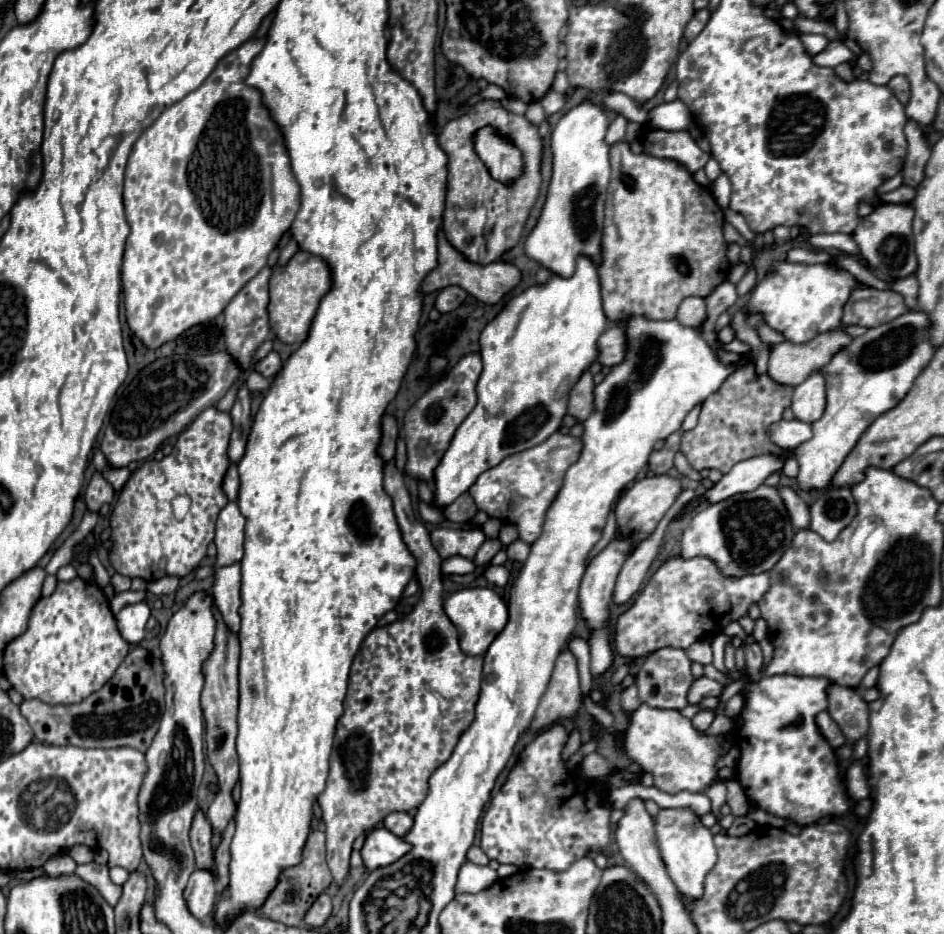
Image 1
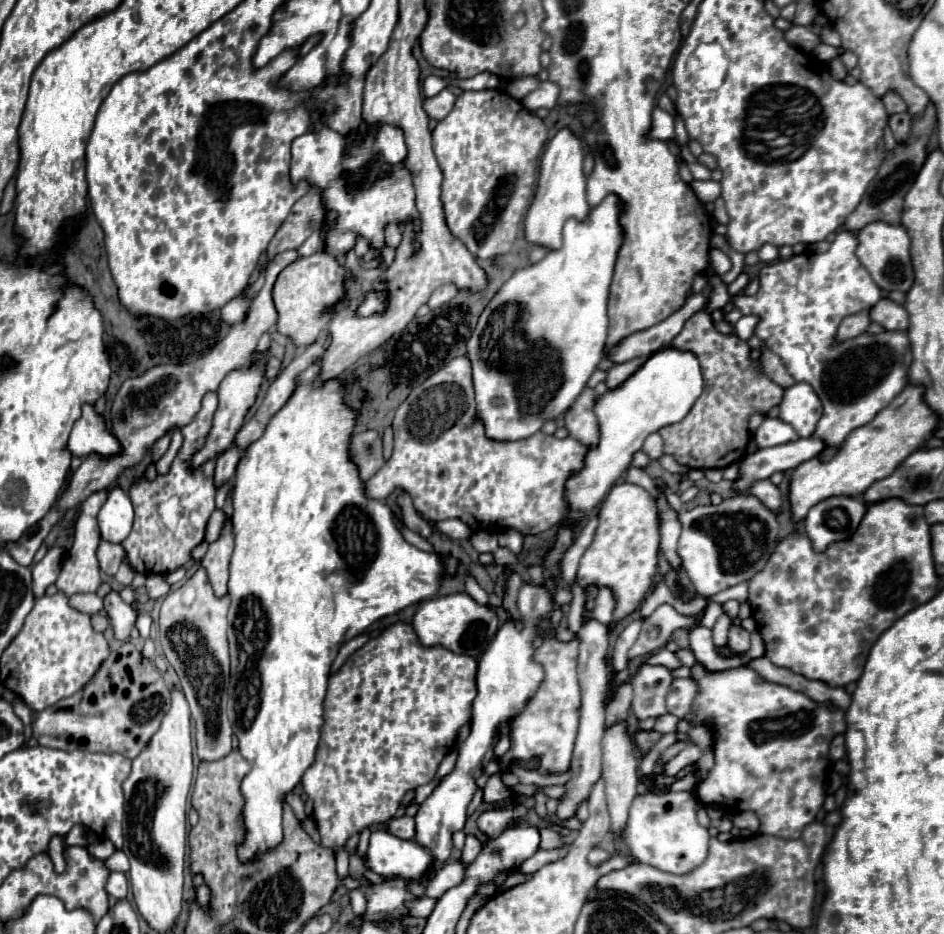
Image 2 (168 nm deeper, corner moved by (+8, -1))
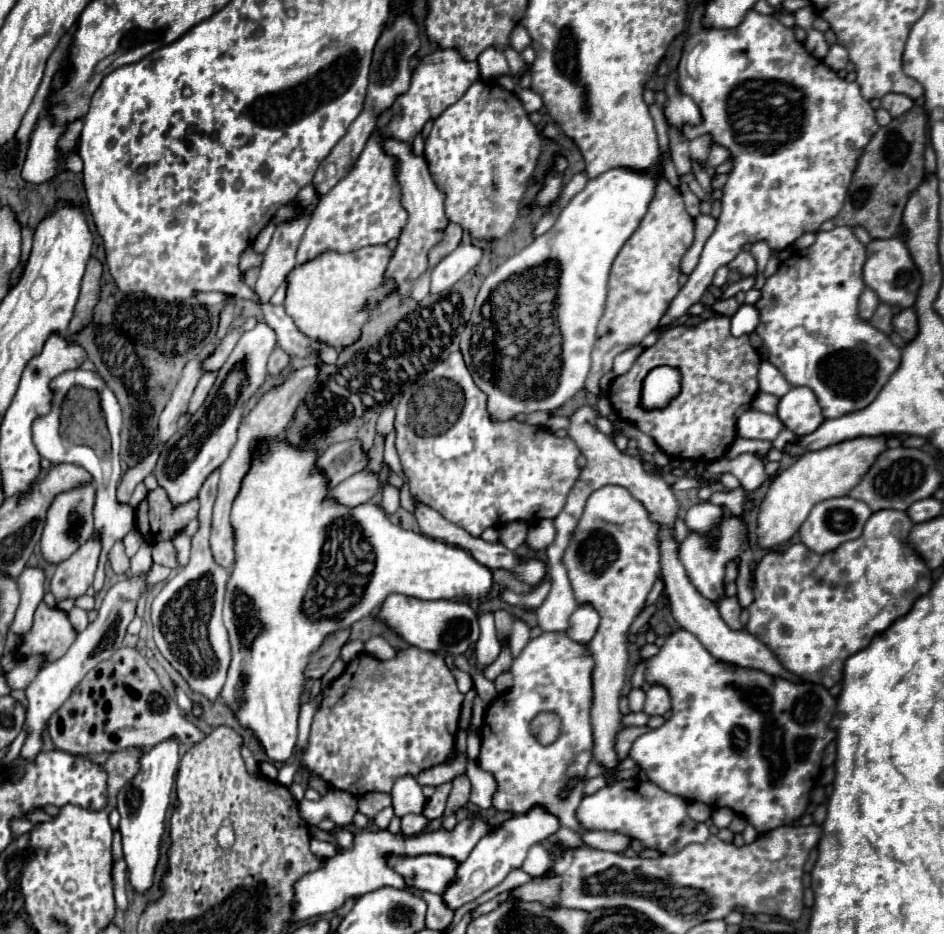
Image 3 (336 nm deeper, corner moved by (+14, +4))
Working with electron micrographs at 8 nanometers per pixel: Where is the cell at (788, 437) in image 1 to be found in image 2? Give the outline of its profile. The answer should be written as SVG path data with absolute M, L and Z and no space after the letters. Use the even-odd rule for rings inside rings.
M764 418L762 424L758 426L758 430L754 432L754 442L758 448L768 448L768 446L780 446L786 442L794 442L800 436L796 434L796 430L782 422L780 418Z

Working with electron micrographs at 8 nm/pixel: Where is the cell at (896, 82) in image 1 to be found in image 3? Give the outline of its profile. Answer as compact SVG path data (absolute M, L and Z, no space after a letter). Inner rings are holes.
M888 93L884 95L882 99L882 107L892 115L892 117L900 117L902 113L906 113L908 109L912 109L914 101L910 97L904 97L904 95L898 95L898 93Z

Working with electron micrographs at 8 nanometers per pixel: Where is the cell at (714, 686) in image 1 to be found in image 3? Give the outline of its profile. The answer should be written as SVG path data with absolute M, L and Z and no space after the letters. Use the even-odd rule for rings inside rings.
M654 685L646 693L646 703L642 709L646 715L666 715L670 711L670 695L664 687Z

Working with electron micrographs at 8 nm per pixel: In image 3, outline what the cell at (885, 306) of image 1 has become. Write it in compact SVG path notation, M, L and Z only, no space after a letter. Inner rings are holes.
M904 309L894 317L894 331L910 343L918 335L918 323L916 323L916 311L914 309Z

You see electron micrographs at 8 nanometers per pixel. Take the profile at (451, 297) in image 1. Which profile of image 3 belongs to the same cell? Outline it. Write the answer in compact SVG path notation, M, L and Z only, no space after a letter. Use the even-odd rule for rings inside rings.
M472 243L470 245L460 245L456 251L452 251L446 259L442 259L432 269L430 293L442 293L448 287L452 287L470 269L474 269L480 259L482 259L482 247L472 245Z

